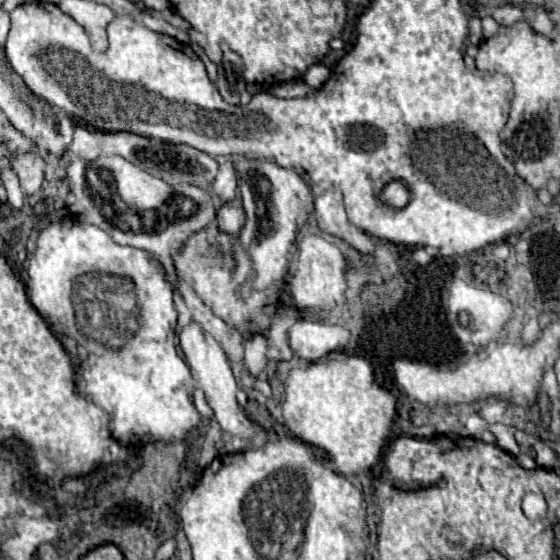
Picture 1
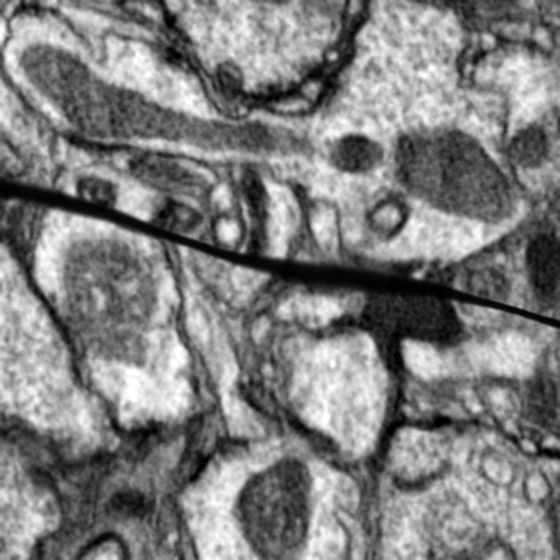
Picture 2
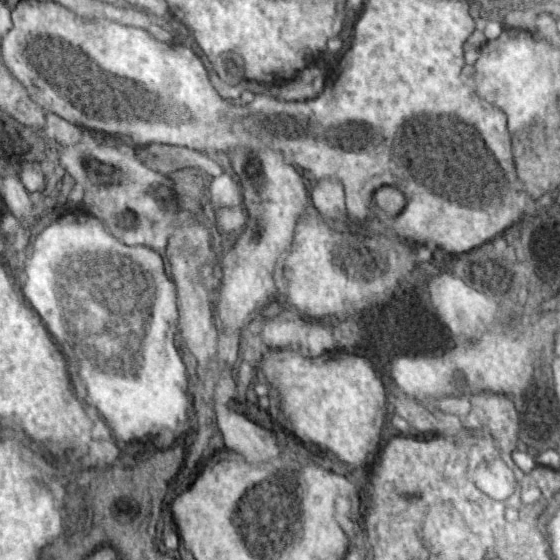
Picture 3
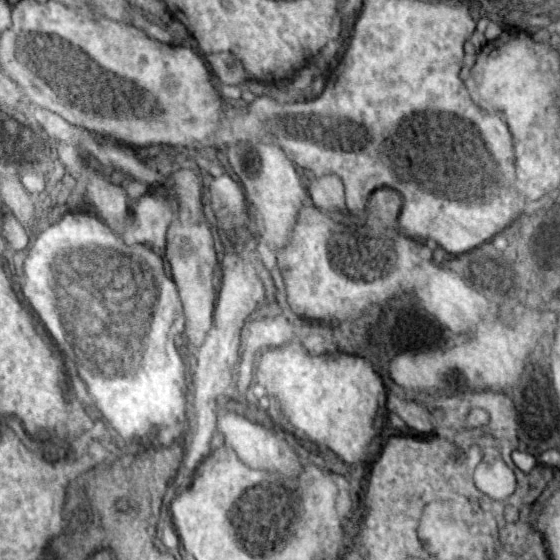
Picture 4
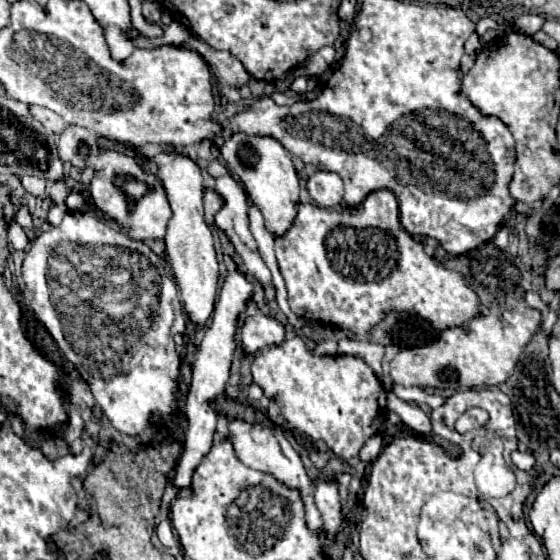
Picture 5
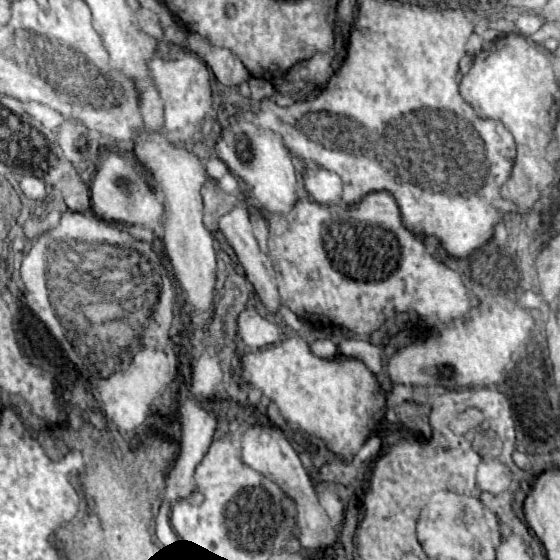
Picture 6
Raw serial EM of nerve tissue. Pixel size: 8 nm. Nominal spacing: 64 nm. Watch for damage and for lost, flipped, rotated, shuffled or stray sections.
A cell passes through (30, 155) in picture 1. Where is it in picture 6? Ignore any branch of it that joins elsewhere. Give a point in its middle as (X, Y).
(33, 188)

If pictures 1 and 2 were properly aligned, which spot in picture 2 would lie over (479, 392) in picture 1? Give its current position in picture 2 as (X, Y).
(483, 377)

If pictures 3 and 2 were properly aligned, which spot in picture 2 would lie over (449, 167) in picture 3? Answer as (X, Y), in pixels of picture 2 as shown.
(446, 177)

